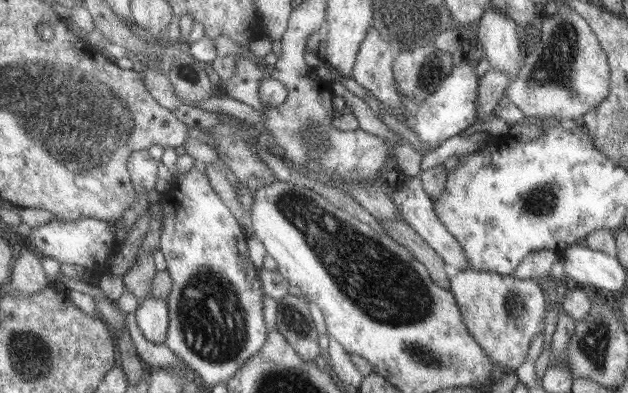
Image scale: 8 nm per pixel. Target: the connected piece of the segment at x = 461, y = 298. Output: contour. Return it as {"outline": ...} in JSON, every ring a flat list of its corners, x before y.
{"outline":[[465,269,450,272,448,290,462,310,465,327,489,356,496,373,514,372,526,360,531,339,543,331,547,307,543,289,531,279]]}

